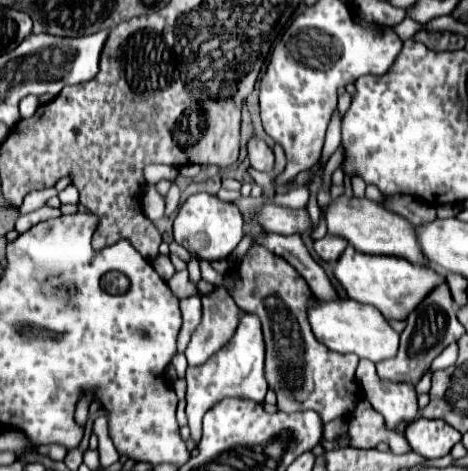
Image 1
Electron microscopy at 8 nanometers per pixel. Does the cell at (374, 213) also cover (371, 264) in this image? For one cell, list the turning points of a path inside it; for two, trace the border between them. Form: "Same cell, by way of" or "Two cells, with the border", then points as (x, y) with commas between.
Two cells, with the border (350, 244), (355, 249), (361, 250), (361, 253), (404, 257), (406, 260), (412, 261), (414, 264), (423, 264), (427, 267), (429, 266)

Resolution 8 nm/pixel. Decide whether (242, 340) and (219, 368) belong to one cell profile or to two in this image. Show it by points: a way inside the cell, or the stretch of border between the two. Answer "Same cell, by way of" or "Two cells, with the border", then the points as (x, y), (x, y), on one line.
Same cell, by way of (230, 354)

